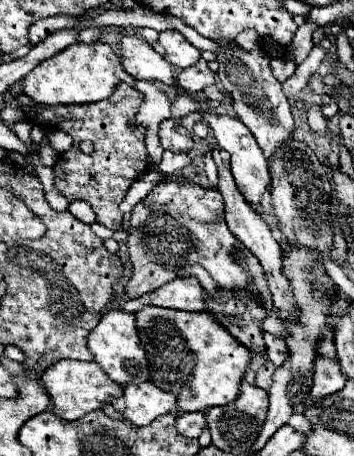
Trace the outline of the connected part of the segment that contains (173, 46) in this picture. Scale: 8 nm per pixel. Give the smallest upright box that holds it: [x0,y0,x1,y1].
[158,29,200,69]

